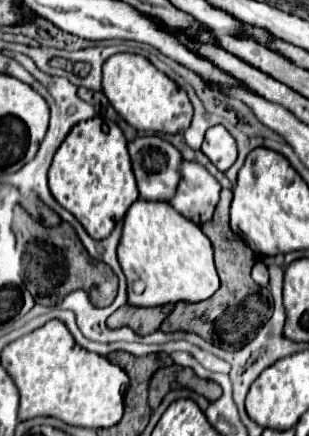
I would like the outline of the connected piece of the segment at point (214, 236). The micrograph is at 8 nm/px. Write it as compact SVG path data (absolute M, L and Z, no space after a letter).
M223 190L221 200L215 208L215 216L201 226L207 238L213 242L215 248L215 266L219 270L221 288L207 300L199 304L185 304L177 302L175 310L165 318L161 324L163 332L177 332L177 330L191 330L199 336L205 336L209 342L225 348L225 350L239 350L247 342L251 342L259 330L259 326L269 318L273 298L269 290L257 286L251 278L251 268L255 264L255 252L233 234L229 226L229 206L231 206L233 192Z

